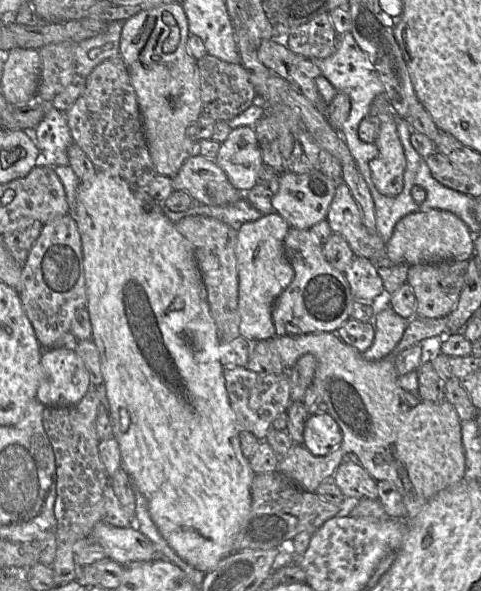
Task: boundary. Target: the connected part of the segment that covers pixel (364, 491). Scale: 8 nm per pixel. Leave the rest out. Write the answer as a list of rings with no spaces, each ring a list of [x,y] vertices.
[[[341,463],[333,478],[348,503],[358,500],[378,500],[377,481],[362,464]]]

